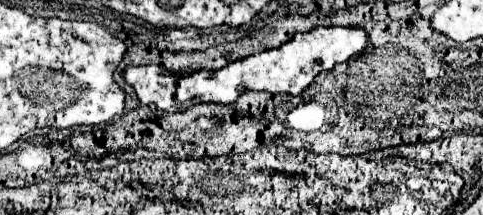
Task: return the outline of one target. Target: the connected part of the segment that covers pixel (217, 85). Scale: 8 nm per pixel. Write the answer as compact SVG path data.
M316 27L310 33L298 33L278 49L232 61L218 71L196 71L192 75L168 73L158 65L126 67L122 77L134 87L140 103L156 113L178 113L198 103L234 103L244 91L268 91L302 95L322 69L332 69L366 47L366 33L358 27Z

